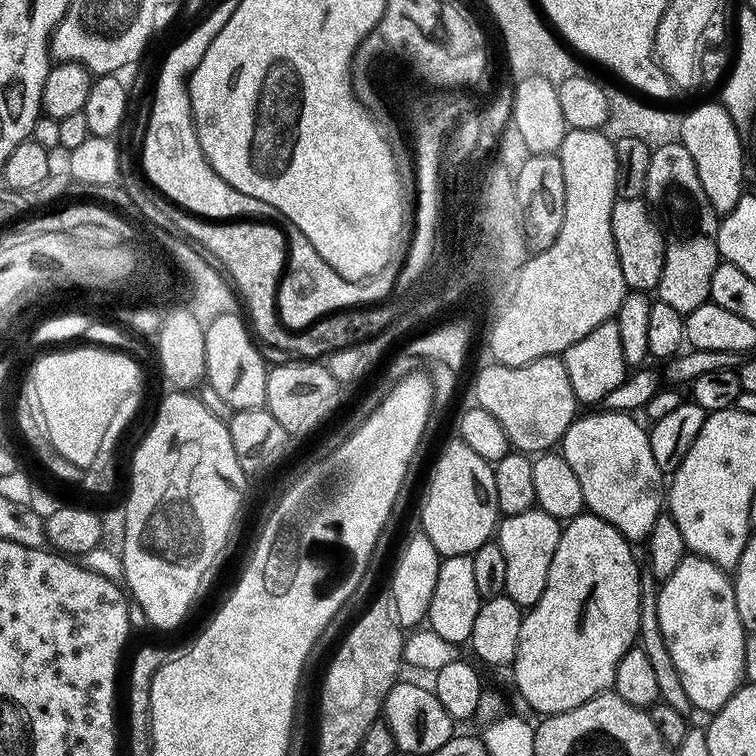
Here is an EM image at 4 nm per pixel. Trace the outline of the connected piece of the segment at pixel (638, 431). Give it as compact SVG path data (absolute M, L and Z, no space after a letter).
M589 412L592 412L589 416L577 415L562 441L562 454L566 462L570 462L570 470L574 470L582 486L585 509L591 515L610 522L610 526L614 526L614 530L621 532L629 542L647 541L654 522L662 515L662 505L666 500L666 476L661 472L658 462L654 462L654 450L650 450L648 432L636 421L635 415L627 412Z

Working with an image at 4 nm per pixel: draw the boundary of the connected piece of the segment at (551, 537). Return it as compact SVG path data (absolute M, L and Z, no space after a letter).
M537 507L522 514L505 516L499 521L498 543L506 557L504 595L519 604L521 609L531 608L538 602L538 598L542 598L542 590L546 590L546 578L550 574L550 562L554 562L554 550L558 550L561 531L561 521L541 512Z

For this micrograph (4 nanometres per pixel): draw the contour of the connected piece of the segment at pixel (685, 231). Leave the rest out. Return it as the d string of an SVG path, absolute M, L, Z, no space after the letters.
M663 144L652 149L643 199L658 209L659 219L666 225L662 278L654 290L655 295L681 314L698 310L698 306L709 303L710 278L714 278L716 265L722 260L716 241L721 217L714 206L710 206L710 198L706 198L706 190L702 190L702 181L694 167L694 158L690 158L690 150L686 150L684 144Z

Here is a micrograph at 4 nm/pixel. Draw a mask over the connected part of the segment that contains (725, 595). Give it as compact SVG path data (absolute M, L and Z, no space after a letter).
M695 554L685 555L684 561L659 585L658 622L662 626L662 634L666 638L666 646L670 650L670 658L674 658L674 666L678 670L678 678L682 678L682 686L686 689L686 698L690 698L693 709L700 708L707 714L714 714L741 687L744 674L744 645L746 630L738 618L736 590L729 573L714 562Z

